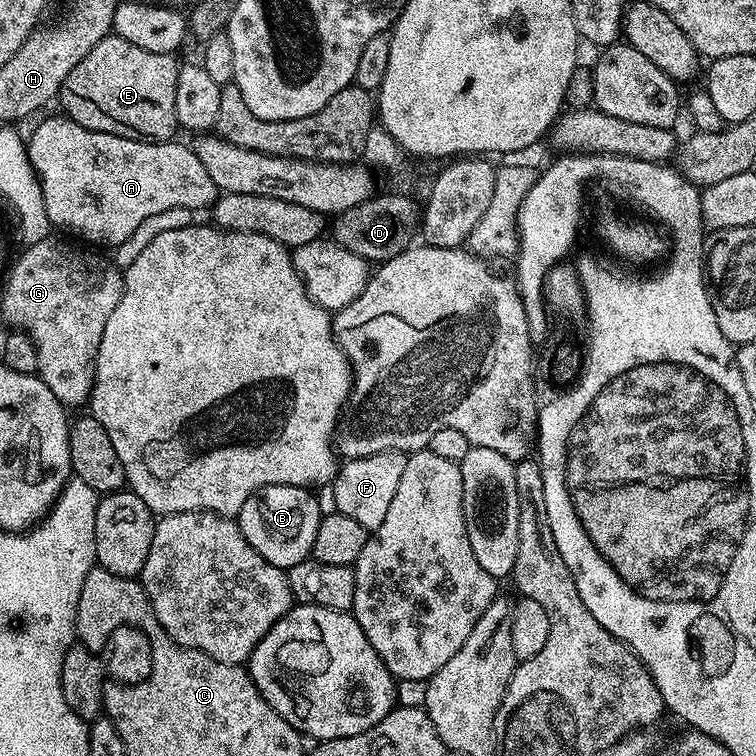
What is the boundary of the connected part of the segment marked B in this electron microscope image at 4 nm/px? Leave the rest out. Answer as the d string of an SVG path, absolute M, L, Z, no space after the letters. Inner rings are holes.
M271 484L256 489L246 498L238 523L246 542L250 542L250 546L254 546L254 550L262 554L266 562L287 570L311 557L322 509L310 493L308 488Z

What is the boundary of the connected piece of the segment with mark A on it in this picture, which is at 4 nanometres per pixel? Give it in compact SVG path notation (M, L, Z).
M63 114L46 117L33 130L32 137L27 137L26 145L28 161L40 182L49 225L53 229L69 228L85 236L92 246L115 246L126 242L126 238L130 238L130 234L134 234L134 230L138 230L146 218L154 218L154 214L179 208L207 209L217 199L217 186L210 174L206 174L206 166L202 166L195 151L189 145L187 148L184 144L176 143L151 144L105 132L91 132Z

